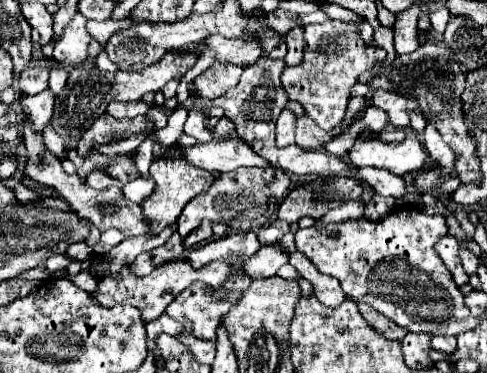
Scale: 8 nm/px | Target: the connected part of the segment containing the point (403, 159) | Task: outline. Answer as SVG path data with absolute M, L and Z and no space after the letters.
M410 132L400 144L386 144L376 134L372 134L368 140L356 140L348 158L356 168L372 166L388 170L396 176L404 176L406 172L418 174L420 170L428 168L424 164L426 148L422 146L416 132Z

